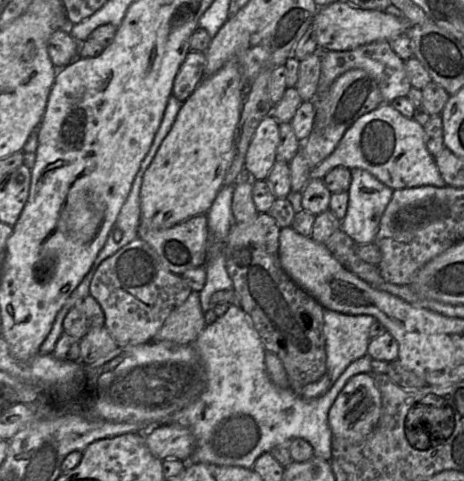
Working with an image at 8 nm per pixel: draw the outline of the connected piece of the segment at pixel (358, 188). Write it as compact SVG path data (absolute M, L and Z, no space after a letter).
M353 168L350 171L348 207L341 228L358 245L374 243L381 217L391 200L393 189L380 182L367 170Z

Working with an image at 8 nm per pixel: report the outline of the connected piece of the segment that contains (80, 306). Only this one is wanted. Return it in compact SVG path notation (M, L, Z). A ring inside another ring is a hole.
M88 295L78 301L65 316L63 333L80 340L93 328L104 326L104 322L102 308L91 295Z

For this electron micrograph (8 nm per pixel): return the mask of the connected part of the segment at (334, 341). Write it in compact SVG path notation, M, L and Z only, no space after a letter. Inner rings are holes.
M324 309L323 318L326 371L318 381L299 388L296 393L303 399L315 399L326 394L350 363L367 354L369 328L372 323L377 321L376 318L371 315L347 315L329 309Z

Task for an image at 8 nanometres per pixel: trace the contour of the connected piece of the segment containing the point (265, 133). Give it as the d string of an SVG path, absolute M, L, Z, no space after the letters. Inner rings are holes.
M270 114L256 129L245 161L245 175L252 181L266 180L277 160L279 124L277 119Z

